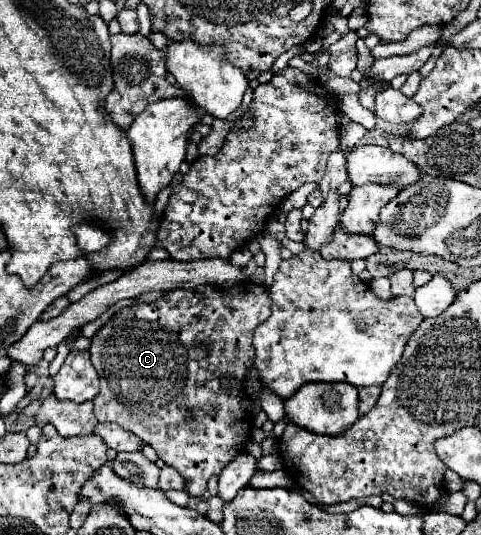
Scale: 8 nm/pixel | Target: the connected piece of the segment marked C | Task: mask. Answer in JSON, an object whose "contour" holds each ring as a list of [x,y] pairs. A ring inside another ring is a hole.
{"contour":[[[239,283],[239,285],[233,285],[229,289],[219,289],[219,287],[211,287],[211,285],[205,285],[205,287],[197,287],[197,289],[189,289],[189,291],[183,291],[183,289],[177,289],[177,291],[167,291],[159,301],[155,303],[135,303],[135,305],[129,305],[121,311],[117,311],[105,327],[101,327],[93,339],[91,339],[91,359],[93,359],[93,365],[99,373],[99,379],[101,379],[101,393],[93,399],[95,403],[95,415],[101,423],[117,423],[121,425],[123,429],[135,433],[143,443],[151,445],[155,451],[157,451],[157,457],[177,469],[181,473],[181,477],[185,479],[185,491],[191,495],[191,497],[201,497],[207,489],[207,481],[209,477],[213,475],[219,475],[223,471],[223,467],[227,463],[231,463],[231,459],[235,459],[235,455],[243,453],[245,451],[245,443],[247,439],[251,437],[251,427],[253,427],[253,415],[249,413],[247,407],[241,405],[241,401],[245,399],[243,395],[243,385],[245,385],[245,375],[249,373],[249,369],[253,367],[253,357],[255,357],[255,349],[253,349],[253,331],[257,325],[261,325],[263,321],[267,321],[271,315],[271,299],[269,299],[269,289],[263,287],[263,285],[255,285],[255,283]],[[221,377],[229,379],[229,385],[231,385],[231,391],[223,391],[223,385],[221,385]],[[187,409],[191,409],[193,417],[191,419],[185,419],[187,415]]]}

